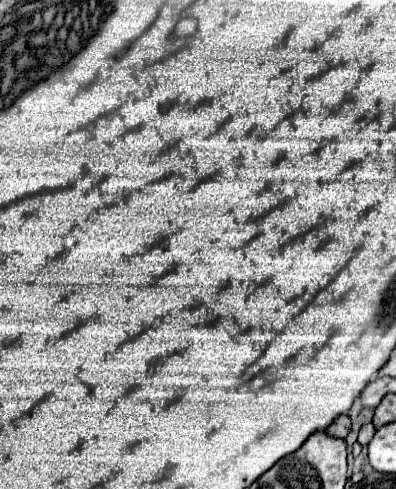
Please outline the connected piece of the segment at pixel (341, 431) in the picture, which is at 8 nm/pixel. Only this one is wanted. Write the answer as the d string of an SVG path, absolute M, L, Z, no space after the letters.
M345 413L339 415L339 417L327 427L327 433L329 433L329 435L341 437L341 439L345 439L349 431L351 431L351 419L349 419L349 415L345 415Z

